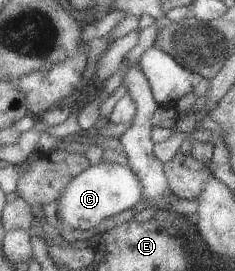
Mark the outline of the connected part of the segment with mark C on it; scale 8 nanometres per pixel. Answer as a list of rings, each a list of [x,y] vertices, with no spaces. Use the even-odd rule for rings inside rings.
[[[103,162],[89,165],[82,173],[67,184],[63,194],[57,198],[57,214],[62,226],[75,230],[91,230],[101,220],[115,216],[123,210],[133,208],[143,198],[139,178],[128,164]]]

